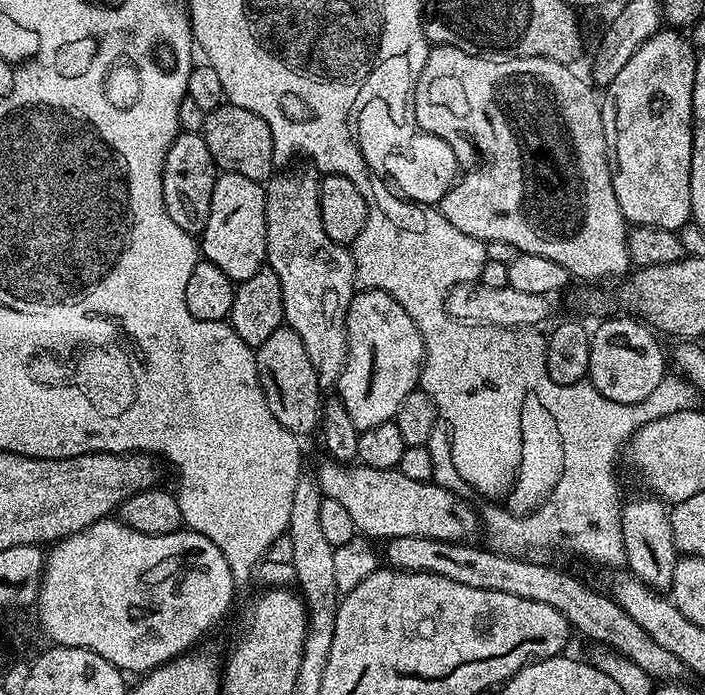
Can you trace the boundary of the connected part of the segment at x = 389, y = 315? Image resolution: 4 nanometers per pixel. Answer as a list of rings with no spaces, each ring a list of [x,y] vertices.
[[[365,288],[353,295],[346,314],[346,334],[348,335],[348,357],[346,367],[340,375],[338,399],[344,404],[346,413],[359,430],[378,426],[382,422],[395,417],[398,406],[402,406],[402,398],[406,394],[417,391],[420,382],[420,370],[424,367],[424,343],[418,326],[414,326],[414,318],[377,288]]]

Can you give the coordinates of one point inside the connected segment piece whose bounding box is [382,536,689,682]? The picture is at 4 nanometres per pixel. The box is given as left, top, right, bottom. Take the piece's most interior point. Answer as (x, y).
(597, 617)

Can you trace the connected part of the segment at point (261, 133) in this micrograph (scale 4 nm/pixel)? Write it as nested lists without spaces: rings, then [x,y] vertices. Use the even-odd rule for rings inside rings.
[[[227,102],[220,104],[204,117],[206,150],[210,150],[210,158],[214,158],[220,172],[242,174],[242,178],[267,182],[274,175],[274,138],[270,134],[270,126],[258,114],[250,110],[242,110],[242,106],[234,106]]]

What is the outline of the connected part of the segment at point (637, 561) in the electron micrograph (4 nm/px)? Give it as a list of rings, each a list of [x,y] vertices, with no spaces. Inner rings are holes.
[[[651,494],[643,495],[637,500],[630,501],[629,504],[627,501],[620,510],[624,564],[627,571],[638,577],[643,584],[664,594],[672,587],[678,559],[674,534],[670,530],[669,509],[666,507],[665,501]]]

